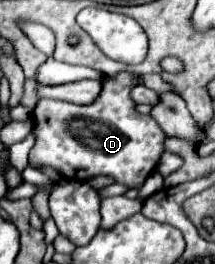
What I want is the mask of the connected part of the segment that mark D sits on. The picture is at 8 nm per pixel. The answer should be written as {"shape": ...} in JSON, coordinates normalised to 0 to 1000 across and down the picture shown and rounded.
{"shape":[[[614,277],[535,284],[516,299],[479,299],[479,345],[423,398],[349,398],[312,383],[256,383],[256,375],[181,375],[172,405],[153,420],[163,451],[163,549],[135,580],[135,625],[153,640],[237,633],[274,663],[312,678],[386,678],[414,686],[460,663],[507,663],[544,693],[637,716],[665,701],[665,686],[721,648],[721,625],[758,580],[758,534],[767,504],[693,436],[647,436],[628,420],[628,390],[600,367],[609,330],[647,314],[647,295]]]}

